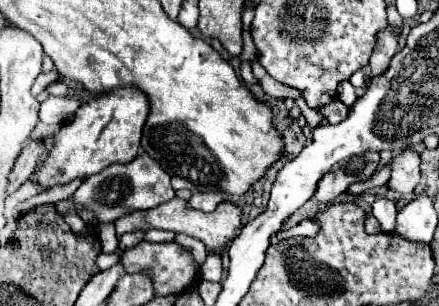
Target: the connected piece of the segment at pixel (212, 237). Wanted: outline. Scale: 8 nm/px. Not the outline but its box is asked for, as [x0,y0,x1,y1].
[115,197,241,251]

